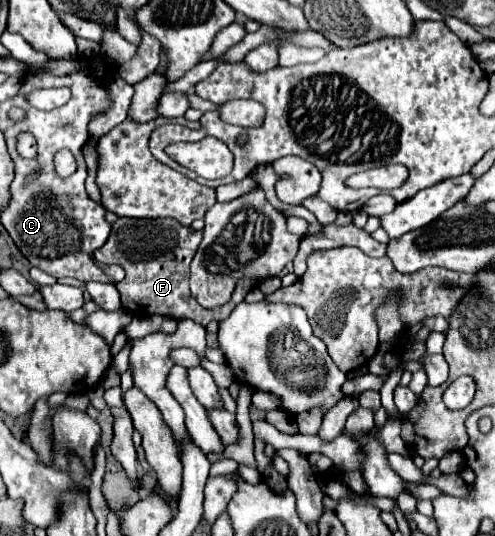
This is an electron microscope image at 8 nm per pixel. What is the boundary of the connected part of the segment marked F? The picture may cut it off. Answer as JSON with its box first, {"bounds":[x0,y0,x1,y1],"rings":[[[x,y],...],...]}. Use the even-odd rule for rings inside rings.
{"bounds":[95,218,253,326],"rings":[[[117,218],[113,224],[111,236],[95,252],[95,260],[103,264],[119,264],[125,270],[125,278],[117,284],[117,290],[121,294],[123,308],[129,310],[135,316],[169,316],[175,320],[191,318],[199,322],[201,326],[207,326],[209,322],[221,322],[225,320],[235,304],[239,304],[245,294],[251,290],[253,282],[241,282],[237,286],[237,292],[233,292],[231,306],[221,306],[213,310],[205,310],[197,304],[197,300],[191,298],[189,292],[189,264],[201,244],[201,232],[181,226],[179,222],[173,222],[171,218],[159,218],[159,220],[133,220],[133,218]]]}

